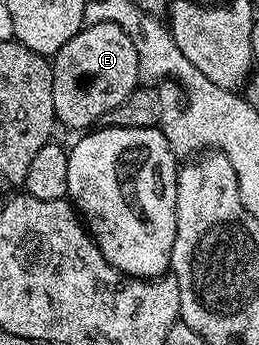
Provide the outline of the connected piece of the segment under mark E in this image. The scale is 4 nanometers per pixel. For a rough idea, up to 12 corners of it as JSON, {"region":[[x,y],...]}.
{"region":[[82,27],[52,57],[58,125],[92,129],[139,87],[135,42]]}

